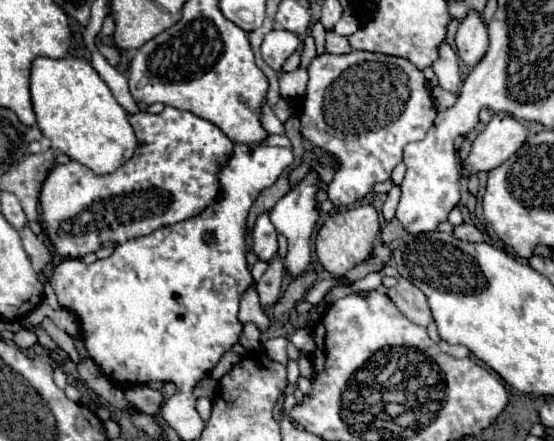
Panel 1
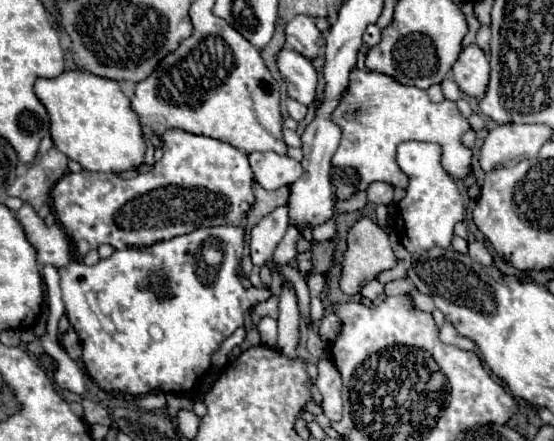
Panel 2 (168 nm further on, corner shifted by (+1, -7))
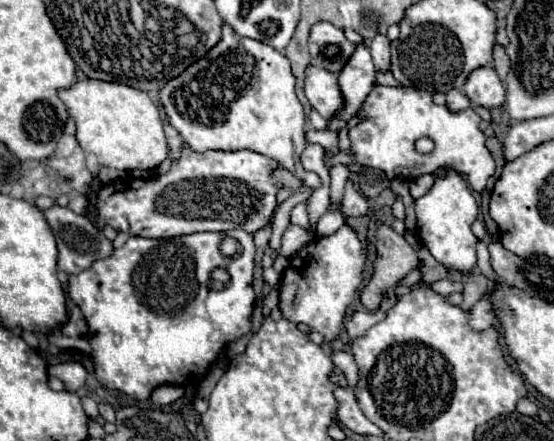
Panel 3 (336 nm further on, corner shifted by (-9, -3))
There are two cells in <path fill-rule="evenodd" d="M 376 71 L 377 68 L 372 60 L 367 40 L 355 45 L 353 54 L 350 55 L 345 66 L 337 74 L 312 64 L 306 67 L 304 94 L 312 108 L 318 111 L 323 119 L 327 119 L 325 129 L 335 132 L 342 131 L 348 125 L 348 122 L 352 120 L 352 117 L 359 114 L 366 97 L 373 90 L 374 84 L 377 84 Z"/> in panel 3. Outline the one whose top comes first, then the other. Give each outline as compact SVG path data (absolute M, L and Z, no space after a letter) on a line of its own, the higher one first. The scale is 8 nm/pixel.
M369 42L355 45L353 54L342 70L337 72L338 86L343 104L334 117L327 120L325 129L339 132L348 125L354 115L359 114L370 91L373 90L377 68L372 60Z
M312 64L305 69L304 94L323 119L334 117L343 104L337 74Z

